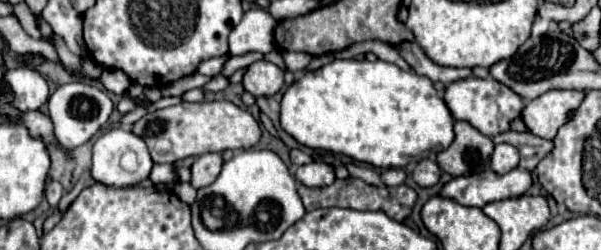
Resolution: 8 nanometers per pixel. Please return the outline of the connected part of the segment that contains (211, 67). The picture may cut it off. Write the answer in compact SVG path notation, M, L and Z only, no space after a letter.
M223 55L223 57L215 57L215 59L209 59L209 61L203 61L199 73L207 75L207 77L217 77L217 75L223 71L223 65L225 65L227 59L229 59L229 55Z

